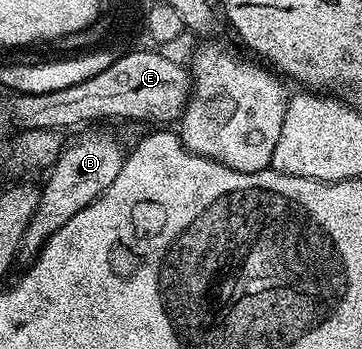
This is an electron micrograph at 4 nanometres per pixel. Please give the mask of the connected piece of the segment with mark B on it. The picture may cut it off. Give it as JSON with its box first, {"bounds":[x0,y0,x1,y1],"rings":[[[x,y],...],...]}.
{"bounds":[21,128,126,255],"rings":[[[97,128],[86,129],[81,132],[86,134],[79,135],[70,146],[68,143],[48,171],[49,179],[43,182],[37,211],[27,224],[27,232],[21,241],[22,255],[36,255],[56,230],[63,228],[63,224],[67,224],[67,220],[71,220],[75,212],[87,208],[87,204],[91,204],[102,192],[111,188],[111,180],[119,176],[119,168],[123,168],[126,155],[126,151],[121,150],[120,140],[105,130],[93,129]]]}

